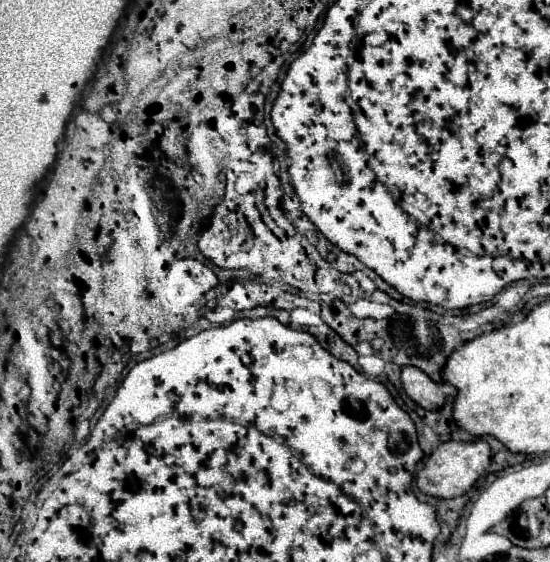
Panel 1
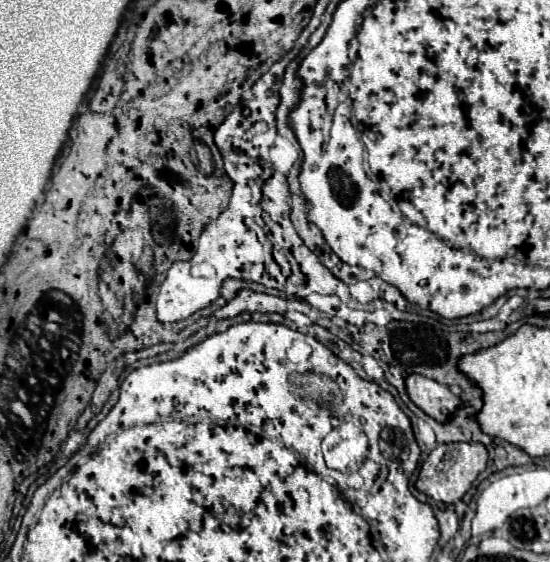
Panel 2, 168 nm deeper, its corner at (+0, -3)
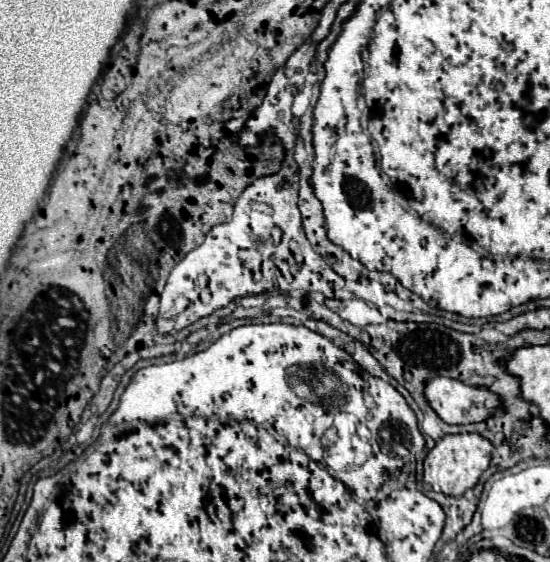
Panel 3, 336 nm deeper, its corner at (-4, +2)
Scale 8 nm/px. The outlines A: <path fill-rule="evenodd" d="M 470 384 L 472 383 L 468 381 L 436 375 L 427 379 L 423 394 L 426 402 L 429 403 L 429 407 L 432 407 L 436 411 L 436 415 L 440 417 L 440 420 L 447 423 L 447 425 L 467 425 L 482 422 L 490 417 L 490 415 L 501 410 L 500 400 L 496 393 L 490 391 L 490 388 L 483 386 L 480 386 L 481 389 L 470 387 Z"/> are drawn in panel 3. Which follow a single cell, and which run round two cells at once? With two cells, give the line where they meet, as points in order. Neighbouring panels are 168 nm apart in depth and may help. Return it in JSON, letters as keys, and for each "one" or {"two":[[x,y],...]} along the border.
{"A":"one"}

